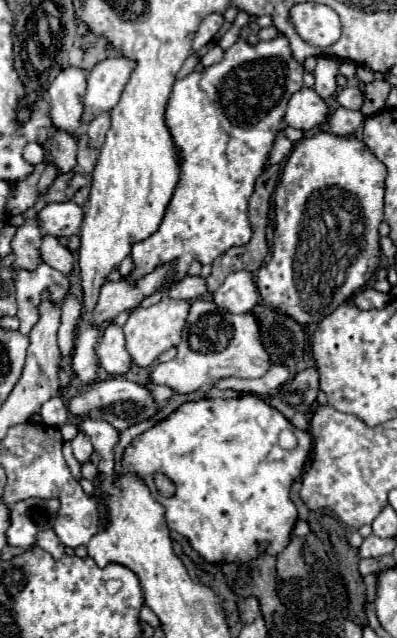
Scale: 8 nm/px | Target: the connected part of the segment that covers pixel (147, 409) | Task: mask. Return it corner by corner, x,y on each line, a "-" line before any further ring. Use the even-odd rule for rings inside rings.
124,376
92,382
86,390
82,390
74,398
70,398
68,404
70,404
72,416
78,416
78,418
88,416
88,418
94,418
94,420
104,420
120,432
126,430
130,424
138,424
142,420
148,420
160,408
158,404
154,404
152,392
146,386
134,384
134,382
126,380

